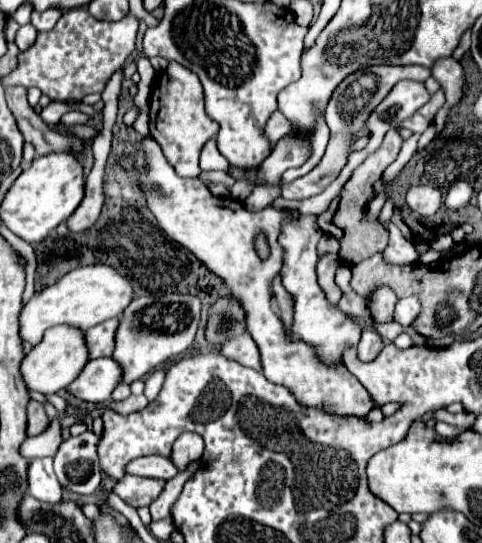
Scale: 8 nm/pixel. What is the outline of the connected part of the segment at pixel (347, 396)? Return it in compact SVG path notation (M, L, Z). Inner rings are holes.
M150 137L144 139L142 151L146 167L142 181L150 211L154 213L158 225L166 231L166 235L172 241L180 243L184 249L188 249L210 273L218 275L228 287L230 295L240 303L246 315L248 333L252 335L252 339L260 349L266 379L288 387L300 403L306 403L306 407L310 405L326 407L328 411L334 411L338 415L358 415L358 417L368 415L376 407L376 401L362 387L362 383L344 365L338 367L326 365L316 355L314 347L308 345L306 341L288 337L286 331L282 331L282 323L278 323L276 313L272 311L270 279L276 273L274 267L282 267L284 259L284 249L278 243L278 237L282 233L284 221L298 219L300 213L294 209L286 211L272 207L252 213L242 203L230 197L228 199L214 197L200 179L178 177L174 167L166 161L162 149L158 149L158 143L154 143ZM150 183L158 183L160 189L158 191L150 189L148 187ZM258 231L264 231L268 235L268 243L272 249L268 261L258 259L254 251L254 235Z

